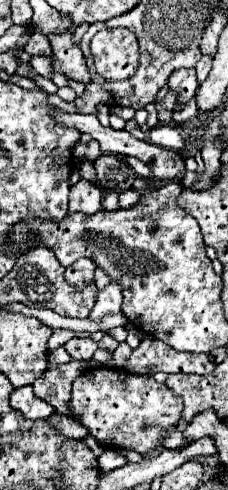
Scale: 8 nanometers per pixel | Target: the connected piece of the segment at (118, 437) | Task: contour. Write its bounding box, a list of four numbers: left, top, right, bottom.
[69,368,183,454]

